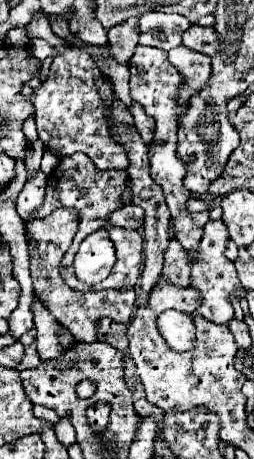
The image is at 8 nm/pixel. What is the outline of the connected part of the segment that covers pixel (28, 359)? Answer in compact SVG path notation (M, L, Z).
M28 330L24 334L24 358L20 360L20 364L16 366L16 370L28 370L28 368L36 368L42 360L38 358L36 352L36 330Z

